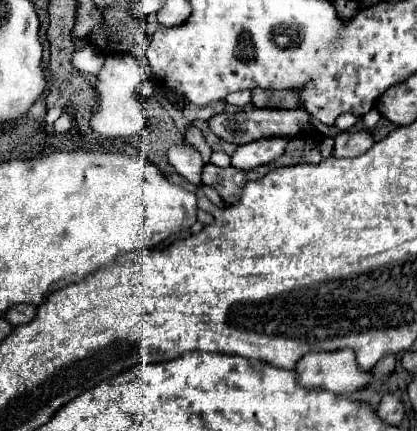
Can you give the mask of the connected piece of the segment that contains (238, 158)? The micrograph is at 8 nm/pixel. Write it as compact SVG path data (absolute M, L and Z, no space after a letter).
M262 139L262 141L252 141L246 145L240 145L234 153L232 153L232 167L240 169L240 171L252 171L260 165L266 165L270 161L274 161L276 157L280 157L284 153L288 139Z

